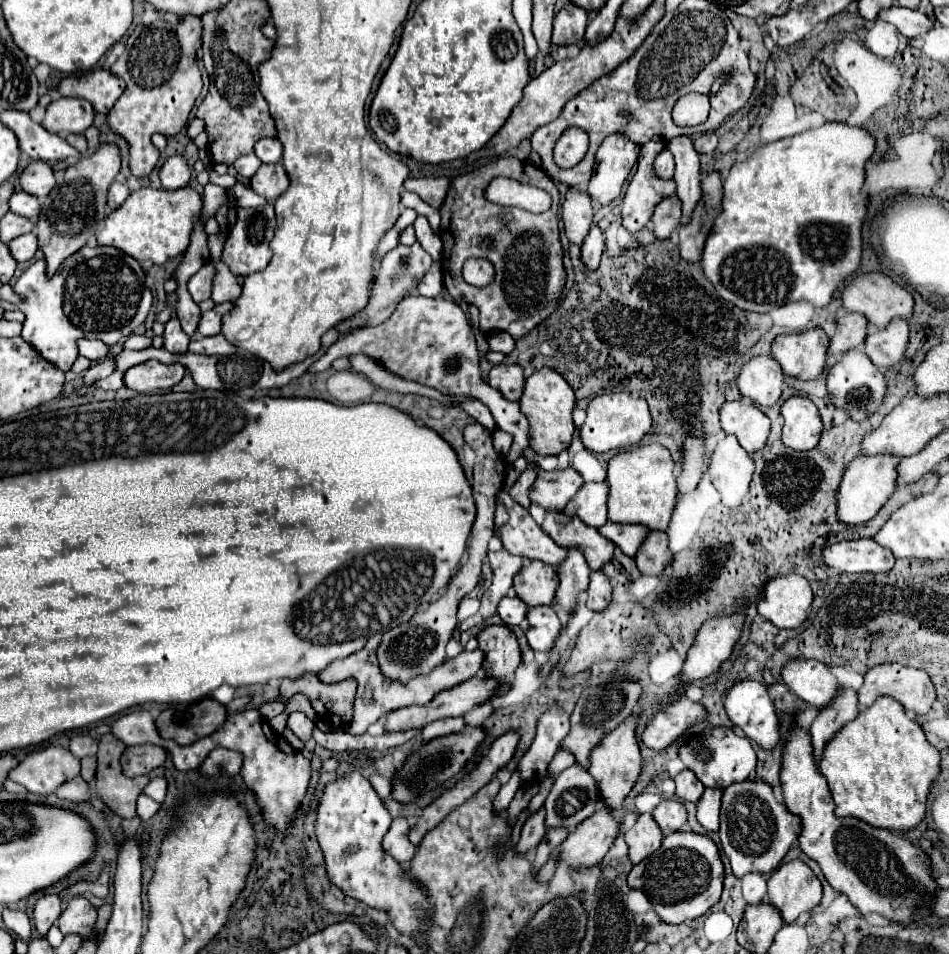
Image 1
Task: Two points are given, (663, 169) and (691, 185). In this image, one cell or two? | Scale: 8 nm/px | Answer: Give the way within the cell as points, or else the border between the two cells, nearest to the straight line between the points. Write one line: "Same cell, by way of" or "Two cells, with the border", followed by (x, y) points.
Two cells, with the border (667, 148), (669, 149), (669, 151), (671, 151), (674, 157), (675, 170), (673, 178)

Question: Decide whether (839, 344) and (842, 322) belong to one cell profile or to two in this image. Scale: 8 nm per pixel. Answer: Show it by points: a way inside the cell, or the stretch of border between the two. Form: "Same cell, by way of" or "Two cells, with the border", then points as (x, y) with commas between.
Same cell, by way of (844, 333)

